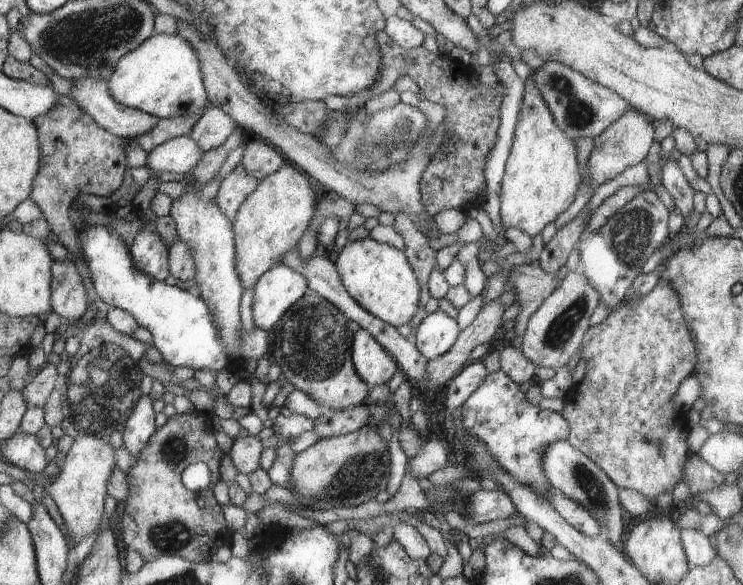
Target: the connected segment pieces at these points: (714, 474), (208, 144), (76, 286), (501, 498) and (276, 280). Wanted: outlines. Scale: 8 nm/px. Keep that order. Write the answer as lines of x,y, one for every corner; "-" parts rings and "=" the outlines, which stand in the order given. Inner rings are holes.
692,454
681,479
688,484
688,490
693,497
722,486
725,474
712,468
712,465
700,458
698,454
=
213,106
198,119
188,136
194,139
200,150
208,152
222,146
237,128
231,116
=
67,258
63,262
54,260
51,275
51,310
71,322
80,320
88,308
88,294
83,278
80,278
79,268
71,258
=
480,489
471,495
471,503
467,506
467,511
462,517
469,523
482,524
482,522
497,518
514,516
515,511
515,504
504,490
485,491
=
284,264
272,267
253,288
255,326
270,332
309,290
307,277
295,269

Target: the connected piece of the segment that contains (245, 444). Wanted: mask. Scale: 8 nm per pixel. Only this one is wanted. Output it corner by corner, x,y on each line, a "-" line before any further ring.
243,431
236,441
234,440
229,455
237,472
248,475
261,466
262,452
261,440
258,435
253,436

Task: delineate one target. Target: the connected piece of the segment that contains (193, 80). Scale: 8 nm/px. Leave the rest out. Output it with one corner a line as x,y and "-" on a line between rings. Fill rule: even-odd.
154,34
140,43
134,51
119,58
107,83
116,102
160,119
197,113
208,100
198,52
192,42
177,34

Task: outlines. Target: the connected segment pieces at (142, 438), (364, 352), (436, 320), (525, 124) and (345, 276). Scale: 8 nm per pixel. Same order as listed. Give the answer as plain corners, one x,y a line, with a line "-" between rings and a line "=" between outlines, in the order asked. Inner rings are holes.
142,395
135,402
124,425
123,447
134,457
142,454
142,450
156,432
152,402
154,399
149,395
=
360,329
355,334
352,347
355,371
369,386
385,386
386,382
398,372
391,353
371,335
371,332
=
439,310
428,314
416,330
416,348
428,361
442,356
458,342
458,324
456,319
442,314
=
531,74
525,80
520,116
501,182
499,213
506,230
515,228
534,239
544,226
555,222
574,202
582,168
572,138
556,124
554,114
539,88
535,87
=
366,237
358,241
348,241
333,259
344,288
347,288
352,298
363,305
372,316
398,328
409,324
412,316
418,312
420,287
417,273
402,249

